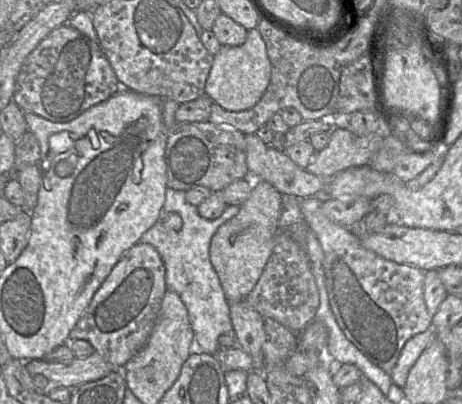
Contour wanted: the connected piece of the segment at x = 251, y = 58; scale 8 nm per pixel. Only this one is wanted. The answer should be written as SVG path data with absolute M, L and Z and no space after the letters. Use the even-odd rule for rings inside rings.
M248 30L245 42L240 46L221 46L213 56L213 63L205 83L205 94L222 108L239 112L254 107L270 82L271 63L266 44L259 30Z

